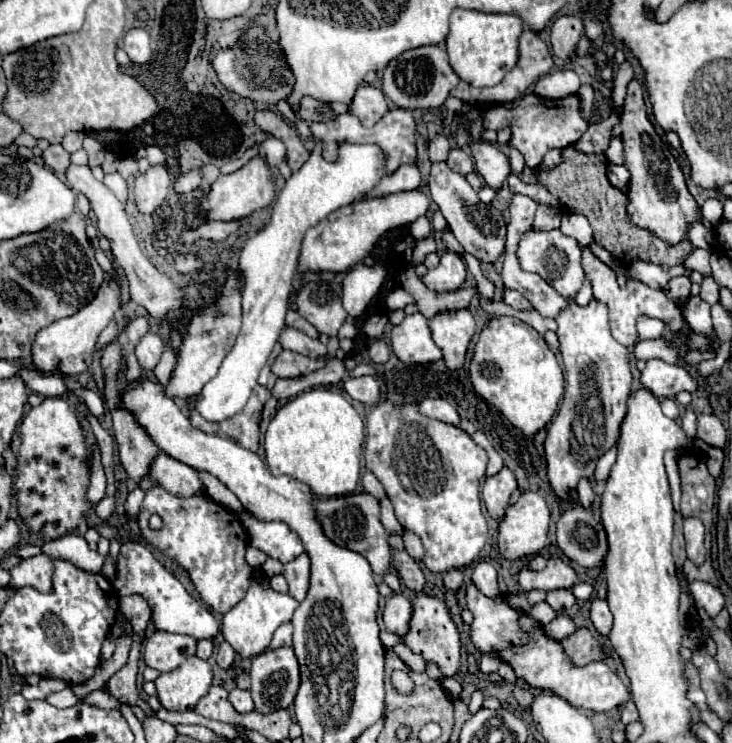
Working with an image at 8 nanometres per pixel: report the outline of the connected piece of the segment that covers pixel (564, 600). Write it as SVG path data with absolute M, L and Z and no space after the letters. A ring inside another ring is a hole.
M551 590L551 592L547 592L545 600L549 602L549 606L555 612L563 612L575 604L575 596L571 590Z

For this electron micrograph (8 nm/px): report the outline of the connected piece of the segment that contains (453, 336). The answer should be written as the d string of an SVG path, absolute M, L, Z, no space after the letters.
M469 308L445 310L429 320L433 342L441 348L449 370L457 370L465 362L469 340L475 332L475 320Z

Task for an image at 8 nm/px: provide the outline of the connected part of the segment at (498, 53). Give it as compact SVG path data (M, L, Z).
M455 8L449 18L449 34L445 38L447 44L447 54L451 68L455 74L459 74L461 80L465 80L471 86L483 88L483 86L495 86L503 80L503 76L515 66L517 56L519 56L519 34L525 30L523 22L513 16L513 14L485 14L477 10L465 10L465 8Z

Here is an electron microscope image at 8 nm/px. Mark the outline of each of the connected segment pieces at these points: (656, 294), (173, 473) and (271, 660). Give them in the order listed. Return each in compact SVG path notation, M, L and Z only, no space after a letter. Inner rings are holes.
M587 246L581 248L581 264L583 264L583 270L585 270L585 280L591 282L593 298L597 302L607 304L607 308L609 308L609 328L611 328L611 334L617 342L621 342L623 346L633 346L637 342L635 318L639 314L651 314L653 318L663 318L663 322L667 322L667 326L675 334L679 334L679 330L685 324L683 314L681 314L679 306L675 302L671 302L661 290L653 290L647 284L637 282L637 280L631 280L631 282L627 282L625 288L619 288L619 284L615 282L615 274L611 274L611 268L607 264L603 264Z
M159 452L155 456L147 478L175 496L187 498L199 490L205 490L205 484L199 480L197 472L191 466L167 456L165 452Z
M279 648L279 650L267 650L259 656L253 658L253 666L251 666L251 698L255 702L255 710L261 714L271 714L275 710L285 710L293 704L295 694L299 690L301 684L301 676L299 676L299 664L297 664L297 656L291 648Z

